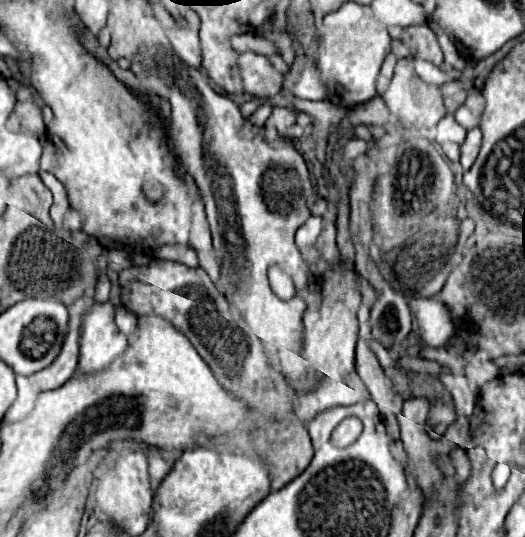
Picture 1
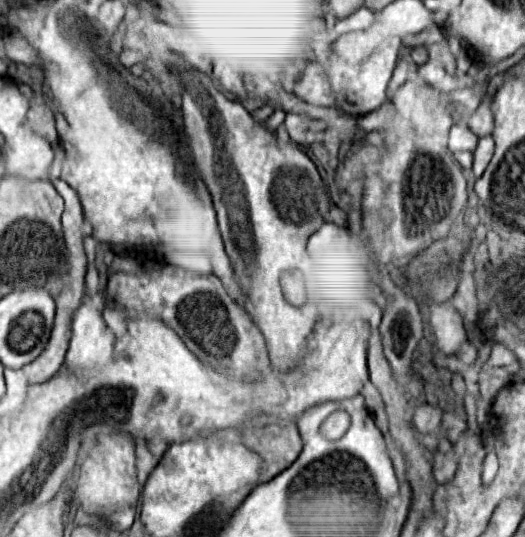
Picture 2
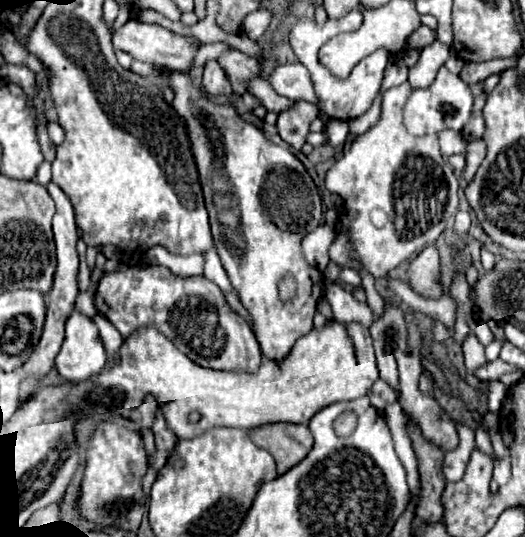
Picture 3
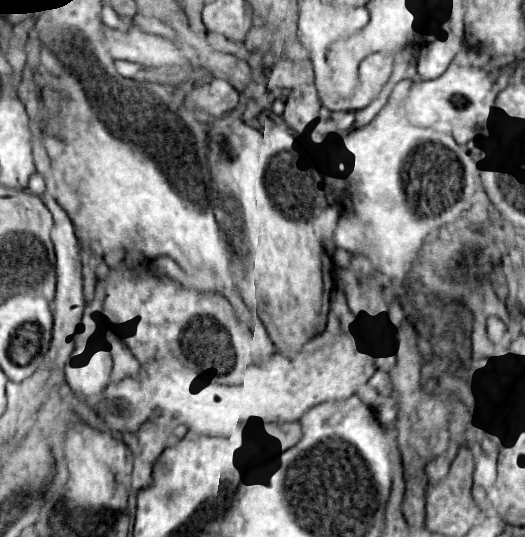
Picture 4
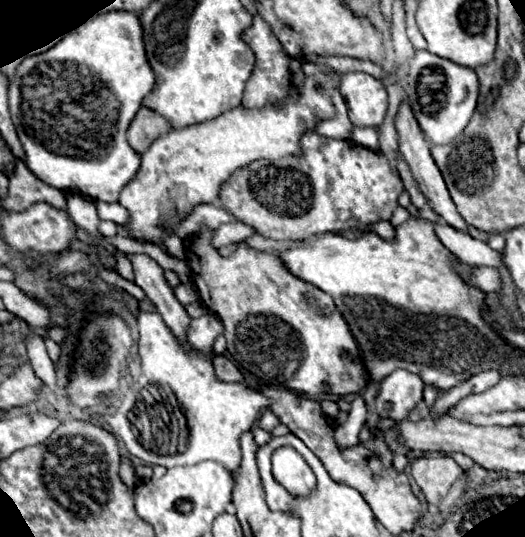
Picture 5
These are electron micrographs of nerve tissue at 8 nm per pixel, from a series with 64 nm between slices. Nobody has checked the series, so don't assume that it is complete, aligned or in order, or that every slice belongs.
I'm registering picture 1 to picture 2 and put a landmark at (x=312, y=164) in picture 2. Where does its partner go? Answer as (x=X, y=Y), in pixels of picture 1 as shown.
(x=300, y=157)

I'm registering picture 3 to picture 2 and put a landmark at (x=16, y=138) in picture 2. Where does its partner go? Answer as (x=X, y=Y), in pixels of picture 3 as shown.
(x=7, y=140)

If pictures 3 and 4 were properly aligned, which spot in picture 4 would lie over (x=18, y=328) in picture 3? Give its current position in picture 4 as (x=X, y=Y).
(x=27, y=337)

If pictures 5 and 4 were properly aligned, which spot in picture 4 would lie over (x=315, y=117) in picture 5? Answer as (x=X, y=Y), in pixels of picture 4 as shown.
(x=139, y=385)

